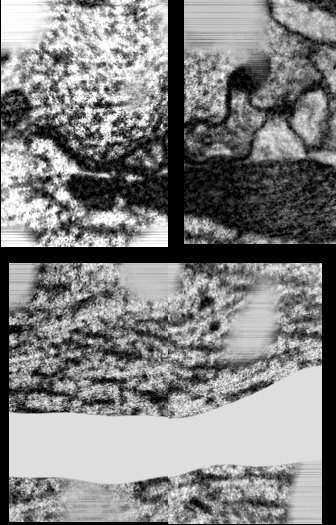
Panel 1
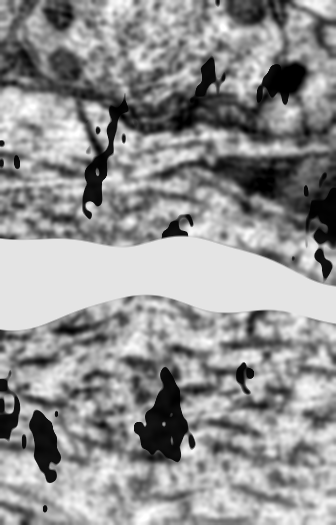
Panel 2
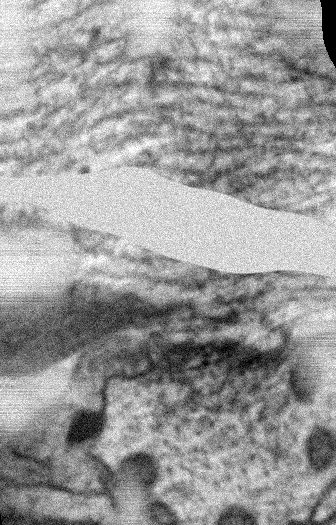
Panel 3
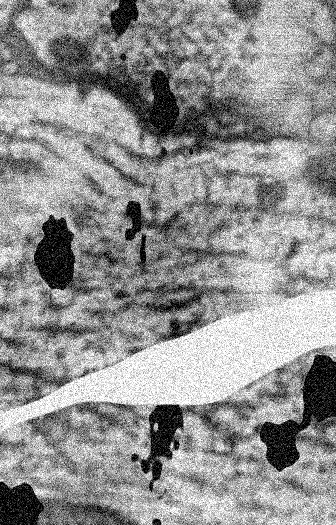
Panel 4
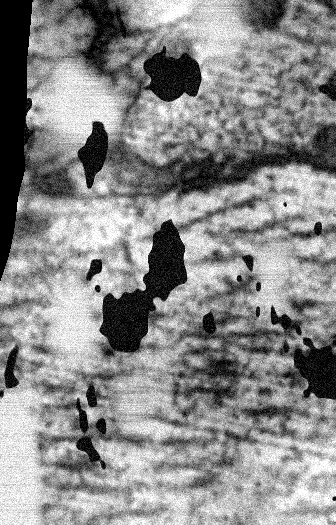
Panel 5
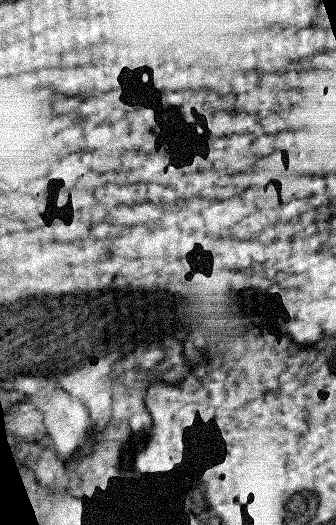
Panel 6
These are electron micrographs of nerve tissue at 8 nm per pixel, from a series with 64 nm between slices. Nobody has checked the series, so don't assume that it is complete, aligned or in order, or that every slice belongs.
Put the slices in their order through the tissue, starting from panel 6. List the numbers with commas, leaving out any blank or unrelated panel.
6, 1, 3, 2, 4, 5

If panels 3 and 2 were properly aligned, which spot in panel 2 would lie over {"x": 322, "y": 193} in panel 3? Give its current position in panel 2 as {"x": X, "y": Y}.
{"x": 34, "y": 189}

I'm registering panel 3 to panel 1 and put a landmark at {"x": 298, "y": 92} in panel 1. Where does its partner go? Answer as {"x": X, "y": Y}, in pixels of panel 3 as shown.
{"x": 33, "y": 430}

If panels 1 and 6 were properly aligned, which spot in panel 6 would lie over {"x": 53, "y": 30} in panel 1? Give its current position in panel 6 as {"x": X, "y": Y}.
{"x": 322, "y": 449}

